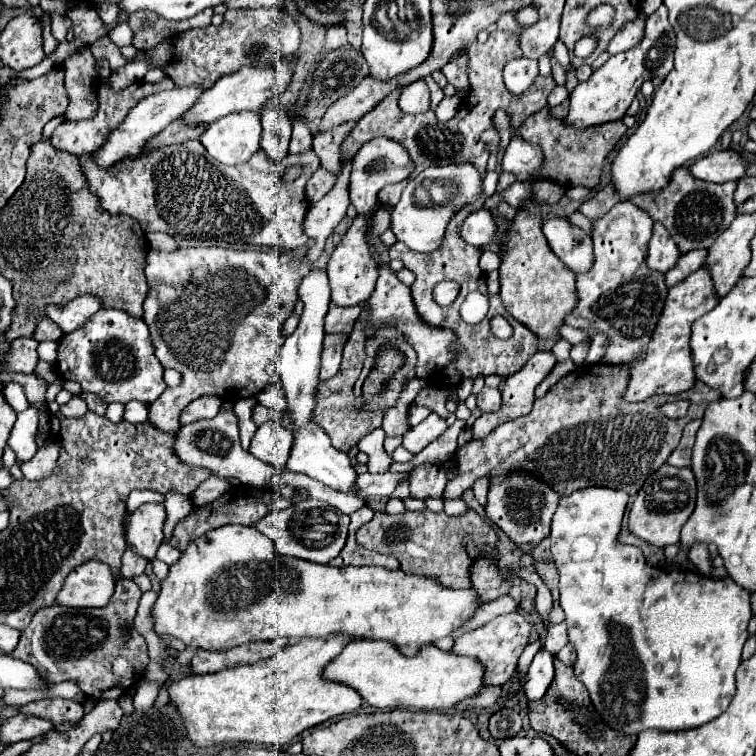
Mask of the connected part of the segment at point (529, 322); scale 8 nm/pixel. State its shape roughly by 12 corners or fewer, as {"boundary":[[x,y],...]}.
{"boundary":[[533,201],[503,243],[499,295],[539,339],[579,299]]}

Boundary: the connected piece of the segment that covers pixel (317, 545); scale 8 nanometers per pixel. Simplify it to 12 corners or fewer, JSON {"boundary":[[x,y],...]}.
{"boundary":[[311,499],[271,511],[255,527],[279,555],[329,563],[349,515]]}

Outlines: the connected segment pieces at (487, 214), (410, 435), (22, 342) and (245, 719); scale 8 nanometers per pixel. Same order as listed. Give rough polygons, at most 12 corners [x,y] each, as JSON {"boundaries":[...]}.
{"boundaries":[[[479,209],[465,219],[461,237],[473,247],[495,241],[497,221]],[[435,411],[403,435],[403,447],[419,453],[447,429]],[[15,339],[3,369],[33,373],[39,341]],[[303,639],[169,687],[197,747],[287,745],[363,699]]]}

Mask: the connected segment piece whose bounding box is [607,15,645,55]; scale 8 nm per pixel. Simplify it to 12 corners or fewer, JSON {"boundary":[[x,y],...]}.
{"boundary":[[641,15],[625,23],[609,43],[611,55],[635,47],[643,37]]}

